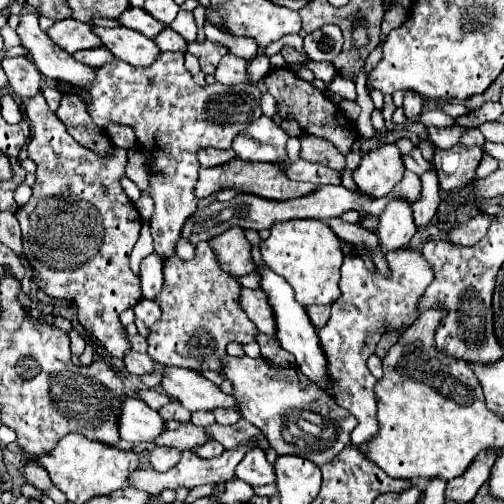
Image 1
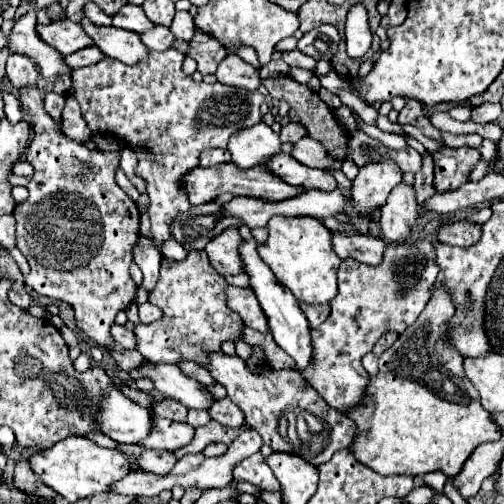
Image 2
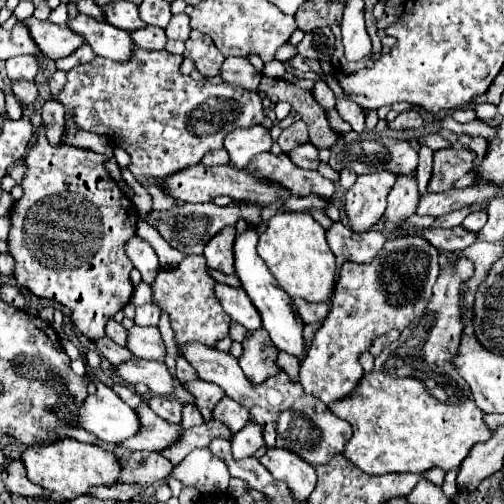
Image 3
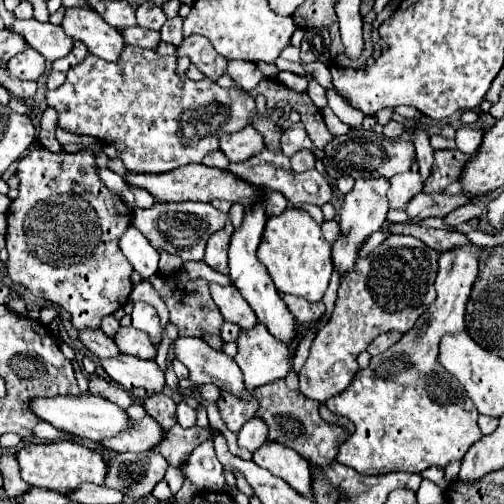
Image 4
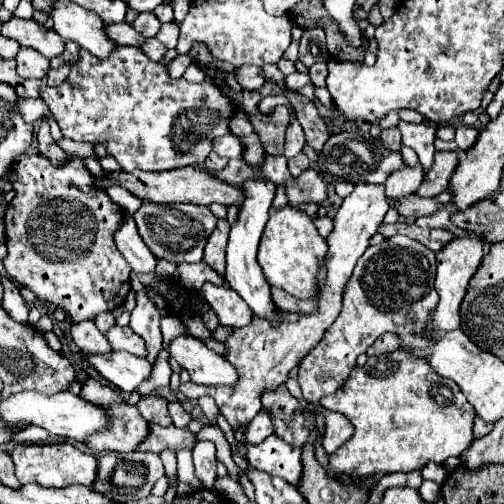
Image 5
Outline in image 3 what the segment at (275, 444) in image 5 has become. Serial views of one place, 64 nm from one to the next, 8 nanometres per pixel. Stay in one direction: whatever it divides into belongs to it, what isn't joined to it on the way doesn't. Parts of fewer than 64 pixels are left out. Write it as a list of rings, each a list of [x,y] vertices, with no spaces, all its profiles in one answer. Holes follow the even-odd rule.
[[[268,448],[266,454],[258,460],[270,470],[276,480],[288,484],[296,500],[308,500],[312,488],[316,488],[314,468],[294,452],[288,452],[286,448]]]

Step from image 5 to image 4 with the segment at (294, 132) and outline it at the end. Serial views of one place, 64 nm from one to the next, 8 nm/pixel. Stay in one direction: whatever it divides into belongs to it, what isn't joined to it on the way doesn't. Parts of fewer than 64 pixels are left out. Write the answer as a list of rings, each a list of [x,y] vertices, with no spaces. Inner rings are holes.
[[[294,122],[290,126],[286,126],[282,130],[282,152],[286,156],[296,154],[298,150],[312,150],[312,142],[308,140],[308,134],[304,132],[304,124],[302,122]]]

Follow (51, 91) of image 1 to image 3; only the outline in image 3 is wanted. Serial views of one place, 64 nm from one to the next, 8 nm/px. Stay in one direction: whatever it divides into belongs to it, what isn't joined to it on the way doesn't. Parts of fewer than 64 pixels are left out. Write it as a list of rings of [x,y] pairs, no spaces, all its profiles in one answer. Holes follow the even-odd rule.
[[[46,100],[42,108],[42,126],[46,130],[46,140],[52,146],[60,144],[62,134],[66,130],[66,122],[64,122],[64,108],[60,108],[60,104],[56,104],[54,100]]]

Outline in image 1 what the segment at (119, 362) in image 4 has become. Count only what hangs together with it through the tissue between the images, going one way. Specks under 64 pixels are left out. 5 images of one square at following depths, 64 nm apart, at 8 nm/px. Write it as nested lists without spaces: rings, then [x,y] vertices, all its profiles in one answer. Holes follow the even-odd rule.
[[[166,366],[160,386],[170,398],[178,400],[190,412],[196,410],[212,412],[212,408],[218,408],[220,404],[236,408],[236,402],[232,400],[230,394],[222,394],[218,386],[214,386],[210,380],[188,368]]]

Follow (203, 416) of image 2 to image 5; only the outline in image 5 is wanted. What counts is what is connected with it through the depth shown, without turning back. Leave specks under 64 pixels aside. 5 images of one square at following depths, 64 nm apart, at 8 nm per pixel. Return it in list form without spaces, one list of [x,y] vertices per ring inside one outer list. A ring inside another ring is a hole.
[[[168,402],[168,412],[170,412],[170,418],[172,418],[172,424],[178,426],[178,428],[186,428],[188,422],[192,420],[190,414],[180,406],[180,402]]]

